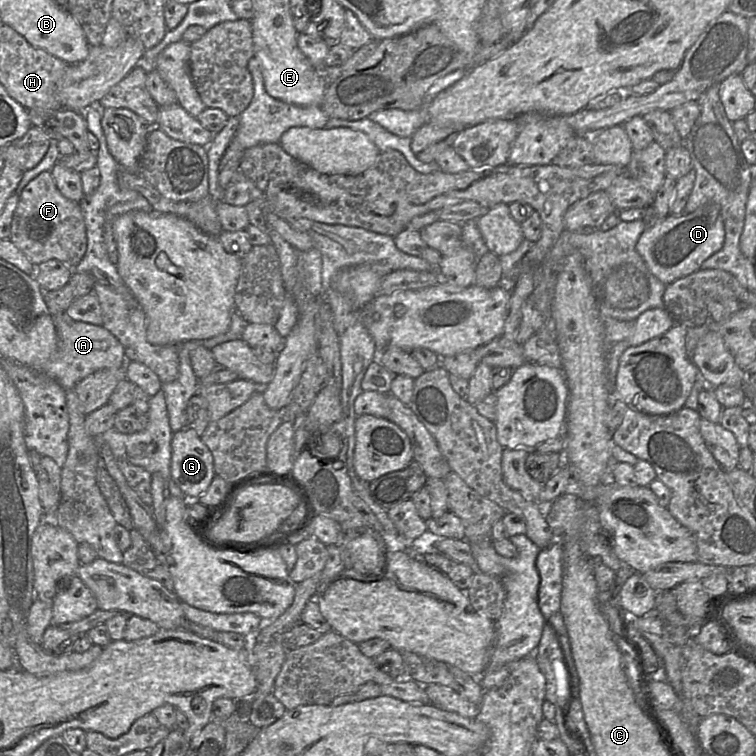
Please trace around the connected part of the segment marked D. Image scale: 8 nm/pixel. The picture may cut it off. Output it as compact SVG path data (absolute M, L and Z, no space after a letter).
M709 202L691 213L669 214L657 219L642 233L636 250L651 273L663 283L669 284L700 269L701 264L722 247L724 236L720 205Z

